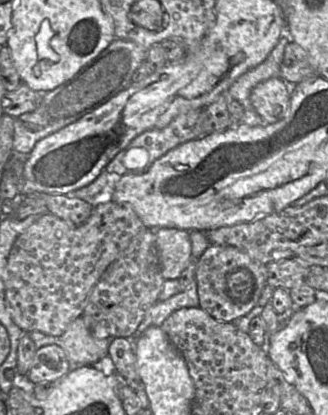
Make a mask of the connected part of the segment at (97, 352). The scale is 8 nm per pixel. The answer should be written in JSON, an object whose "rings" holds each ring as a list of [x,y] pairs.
{"rings":[[[82,315],[74,319],[59,338],[71,368],[98,362],[108,354],[113,340],[112,337],[94,338],[85,327]]]}

